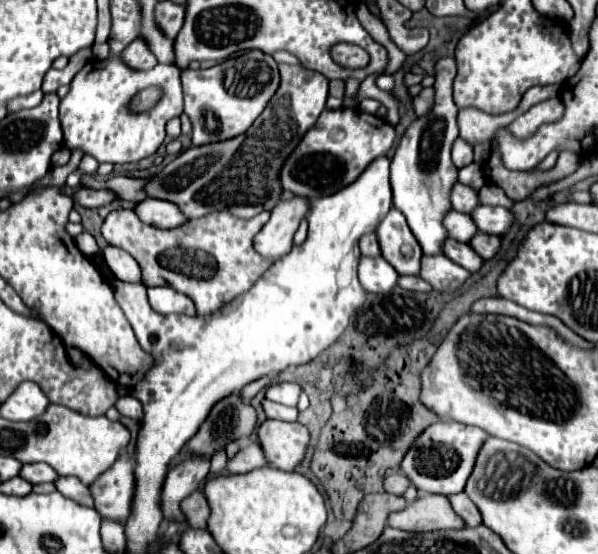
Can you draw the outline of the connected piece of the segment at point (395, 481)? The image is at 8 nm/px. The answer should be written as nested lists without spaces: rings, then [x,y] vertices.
[[[395,473],[395,475],[391,475],[391,477],[385,479],[385,491],[393,493],[393,495],[403,495],[409,485],[411,485],[411,481],[403,473]]]

